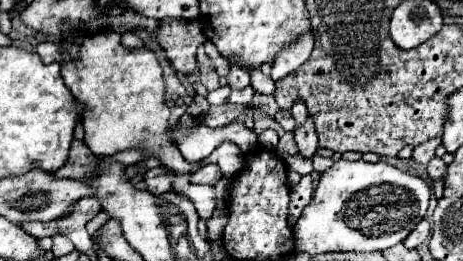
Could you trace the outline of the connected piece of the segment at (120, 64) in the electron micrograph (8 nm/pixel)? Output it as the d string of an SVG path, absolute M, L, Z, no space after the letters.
M109 30L95 38L85 38L79 58L69 60L61 70L65 86L83 106L85 144L93 154L119 154L137 148L181 176L201 168L201 162L187 162L179 148L169 140L165 84L159 62L149 48L127 50L121 46L121 36Z

